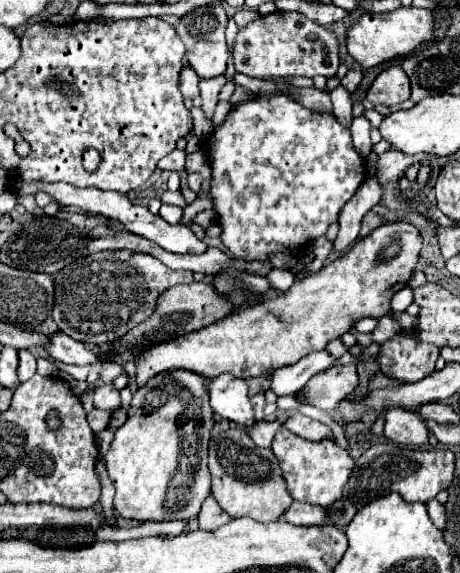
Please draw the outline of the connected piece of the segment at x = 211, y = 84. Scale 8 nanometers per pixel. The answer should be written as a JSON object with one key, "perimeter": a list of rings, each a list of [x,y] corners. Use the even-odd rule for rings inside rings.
{"perimeter":[[[224,75],[222,77],[216,77],[216,79],[208,79],[208,81],[202,81],[200,83],[200,97],[202,97],[202,111],[204,115],[210,119],[214,115],[214,109],[216,109],[216,103],[218,103],[218,93],[222,89],[222,85],[226,83]]]}

